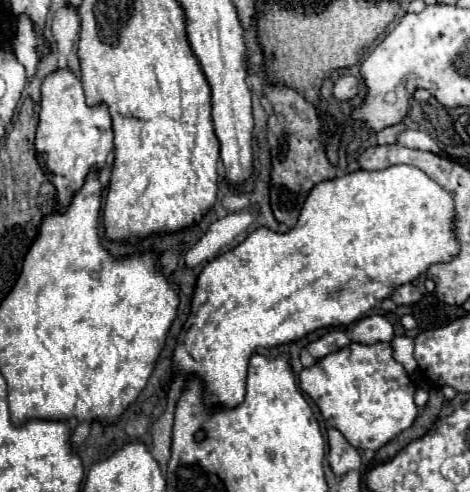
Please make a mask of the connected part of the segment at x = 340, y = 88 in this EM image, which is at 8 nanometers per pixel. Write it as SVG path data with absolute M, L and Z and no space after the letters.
M351 74L339 76L339 78L335 80L335 84L333 84L333 96L335 96L335 100L339 100L339 102L347 102L347 100L355 98L357 92L359 92L359 82L357 82L357 78L351 76Z

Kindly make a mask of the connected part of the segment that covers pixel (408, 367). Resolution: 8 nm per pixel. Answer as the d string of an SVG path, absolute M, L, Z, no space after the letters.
M399 336L399 338L391 340L391 346L393 346L395 360L405 368L405 372L409 376L413 376L417 372L417 362L413 356L413 340L407 336Z

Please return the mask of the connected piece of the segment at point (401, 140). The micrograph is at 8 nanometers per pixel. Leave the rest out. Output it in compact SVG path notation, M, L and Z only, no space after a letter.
M419 130L399 132L397 134L397 144L407 146L407 148L417 148L417 150L429 150L429 152L435 152L435 154L443 154L441 148L431 140L431 136L425 134L425 132L419 132Z

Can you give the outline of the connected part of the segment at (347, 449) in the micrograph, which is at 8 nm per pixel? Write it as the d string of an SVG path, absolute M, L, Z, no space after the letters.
M329 428L327 438L329 438L329 466L337 476L343 476L345 472L357 470L361 466L359 452L345 440L345 436L339 430Z

